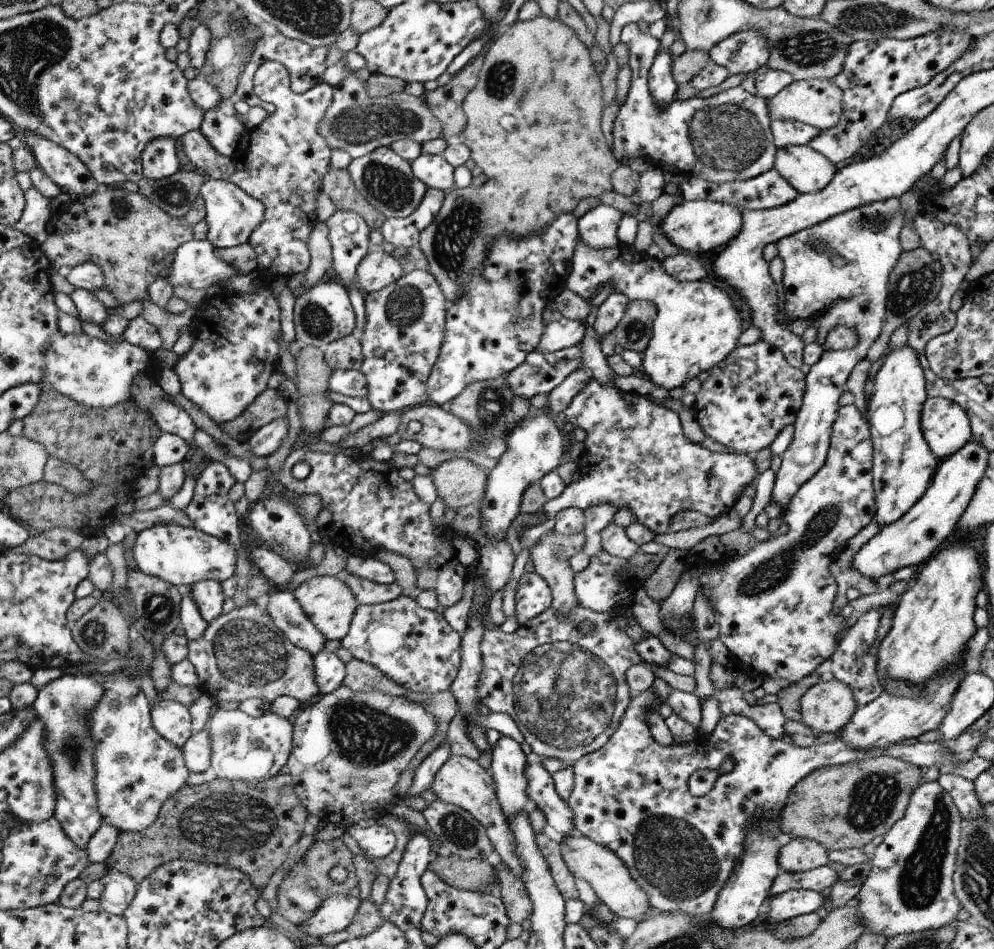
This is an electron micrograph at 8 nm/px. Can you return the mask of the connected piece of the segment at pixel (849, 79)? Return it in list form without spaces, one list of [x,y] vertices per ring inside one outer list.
[[[930,32],[912,40],[880,38],[854,41],[848,48],[844,68],[832,82],[844,92],[844,112],[834,128],[820,132],[809,146],[828,158],[834,166],[856,156],[887,121],[892,102],[900,94],[925,86],[968,50],[973,37],[960,32]]]

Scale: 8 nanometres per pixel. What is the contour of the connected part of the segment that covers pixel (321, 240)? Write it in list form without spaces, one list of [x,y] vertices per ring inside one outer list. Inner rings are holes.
[[[317,221],[308,241],[311,250],[311,266],[304,272],[305,293],[318,285],[324,274],[333,268],[333,254],[328,234],[327,221]]]

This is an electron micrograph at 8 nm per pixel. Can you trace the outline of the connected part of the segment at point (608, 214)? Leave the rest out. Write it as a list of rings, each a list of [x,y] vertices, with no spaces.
[[[602,203],[579,219],[579,238],[590,248],[614,248],[619,244],[616,232],[623,216],[620,210]]]

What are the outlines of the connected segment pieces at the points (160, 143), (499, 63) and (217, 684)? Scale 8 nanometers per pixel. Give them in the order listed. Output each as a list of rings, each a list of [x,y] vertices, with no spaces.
[[[160,136],[148,142],[142,160],[143,177],[149,180],[169,178],[182,168],[176,154],[176,140],[172,136]]]
[[[540,15],[532,20],[517,20],[503,33],[497,40],[493,41],[490,50],[483,57],[479,82],[463,102],[464,115],[467,116],[467,126],[460,132],[457,139],[457,142],[468,146],[472,160],[484,172],[487,182],[484,182],[480,188],[471,186],[463,190],[456,189],[445,196],[438,215],[427,228],[422,230],[417,245],[422,250],[422,254],[426,256],[428,270],[438,280],[448,304],[454,304],[460,298],[460,294],[470,286],[472,272],[478,270],[480,264],[486,260],[488,251],[492,248],[492,244],[496,242],[496,238],[500,238],[502,234],[508,236],[508,238],[526,238],[526,236],[542,232],[548,224],[558,219],[560,214],[572,213],[583,198],[600,197],[603,193],[613,190],[611,178],[622,165],[616,158],[610,156],[610,148],[608,148],[608,144],[604,140],[604,134],[600,130],[600,118],[602,118],[602,106],[604,106],[602,104],[600,76],[596,74],[596,70],[592,66],[588,48],[582,44],[582,40],[579,39],[576,32],[571,27],[566,26],[564,22],[561,22],[559,18],[552,20],[548,16]]]
[[[262,602],[234,608],[207,624],[198,640],[188,639],[187,660],[195,666],[201,692],[216,704],[260,698],[273,703],[280,696],[293,697],[300,703],[320,696],[316,684],[314,657],[297,648],[276,628]]]

